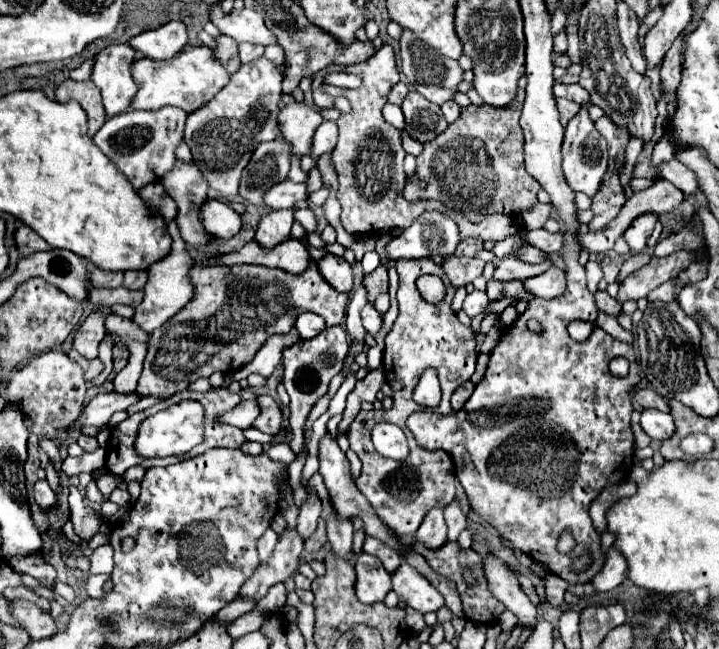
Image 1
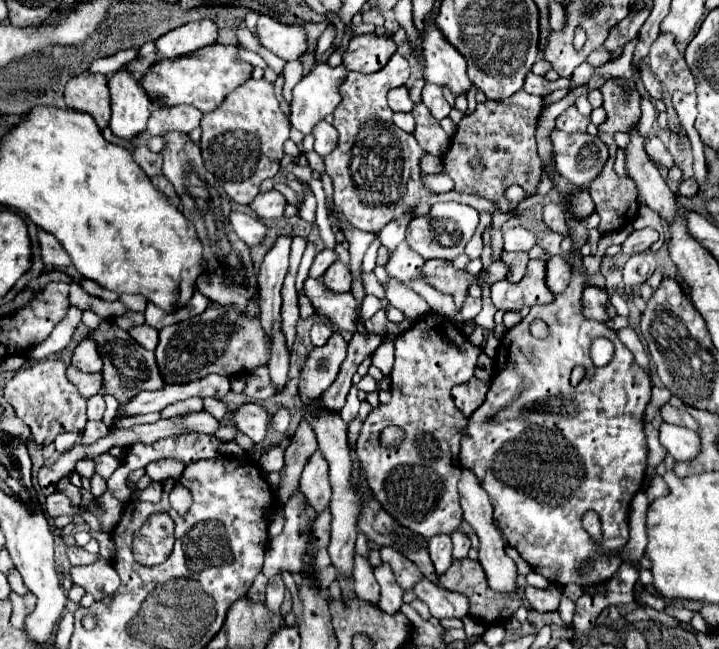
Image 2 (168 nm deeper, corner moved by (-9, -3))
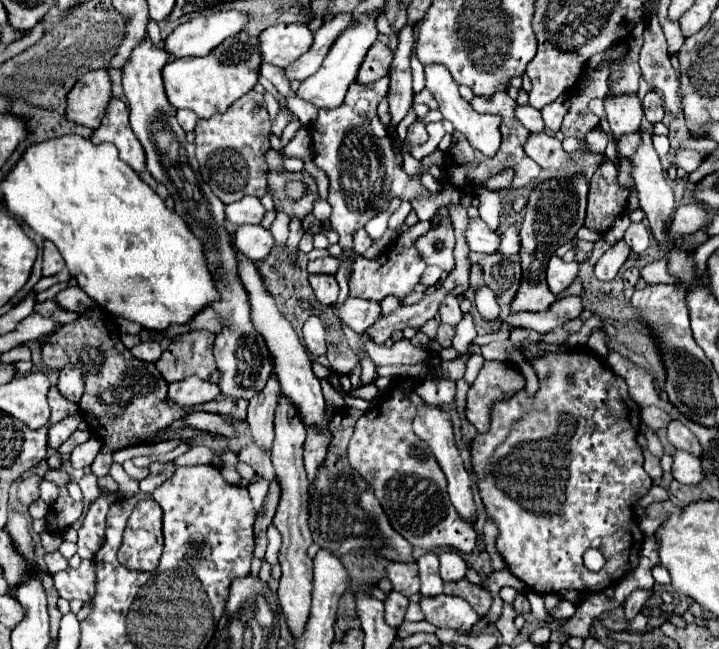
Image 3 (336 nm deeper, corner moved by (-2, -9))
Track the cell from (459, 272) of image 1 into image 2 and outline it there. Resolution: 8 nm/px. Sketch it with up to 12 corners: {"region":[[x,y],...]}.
{"region":[[426,260],[426,282],[460,308],[476,276],[448,260]]}

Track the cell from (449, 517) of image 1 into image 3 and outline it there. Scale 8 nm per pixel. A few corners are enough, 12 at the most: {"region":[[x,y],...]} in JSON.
{"region":[[455,550],[441,552],[443,580],[465,576],[467,564]]}

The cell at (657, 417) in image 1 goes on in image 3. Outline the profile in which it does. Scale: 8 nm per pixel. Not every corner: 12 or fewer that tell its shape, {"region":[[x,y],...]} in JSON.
{"region":[[673,450],[671,474],[683,484],[699,484],[701,458]]}

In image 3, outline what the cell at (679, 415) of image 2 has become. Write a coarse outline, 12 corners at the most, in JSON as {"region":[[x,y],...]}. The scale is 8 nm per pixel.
{"region":[[679,420],[667,426],[667,438],[675,448],[701,456],[695,434]]}

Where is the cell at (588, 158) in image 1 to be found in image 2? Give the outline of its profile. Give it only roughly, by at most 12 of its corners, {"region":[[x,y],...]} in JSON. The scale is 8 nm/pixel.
{"region":[[552,130],[556,172],[582,190],[608,160],[598,136]]}

